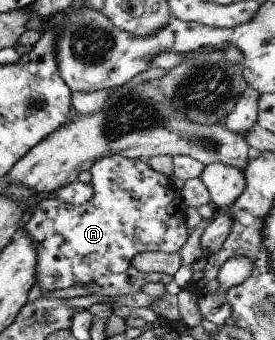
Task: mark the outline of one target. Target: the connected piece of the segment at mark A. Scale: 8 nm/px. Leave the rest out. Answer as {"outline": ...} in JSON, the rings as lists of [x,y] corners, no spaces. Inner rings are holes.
{"outline":[[[118,153],[100,158],[95,161],[95,164],[93,164],[88,171],[91,174],[89,183],[92,195],[87,202],[83,202],[77,206],[71,206],[71,204],[61,202],[57,198],[45,198],[33,207],[33,211],[26,215],[22,223],[19,225],[18,233],[22,233],[23,235],[27,234],[27,236],[33,240],[35,250],[37,250],[37,252],[35,252],[35,254],[37,254],[37,266],[35,266],[35,282],[33,282],[33,286],[39,287],[42,293],[54,291],[55,289],[61,290],[73,288],[73,286],[85,286],[85,288],[89,288],[89,296],[97,295],[112,297],[139,292],[142,286],[146,283],[162,281],[163,284],[167,284],[170,278],[160,272],[150,272],[148,274],[147,272],[139,272],[139,270],[135,270],[132,266],[132,259],[135,255],[145,251],[161,251],[165,252],[165,254],[171,254],[171,252],[177,252],[179,248],[183,246],[190,231],[185,226],[185,208],[187,208],[187,206],[185,206],[185,202],[183,202],[183,199],[181,198],[180,190],[173,185],[173,181],[170,177],[165,176],[164,174],[159,174],[152,168],[149,168],[149,165],[144,159],[131,158],[129,155]]]}

